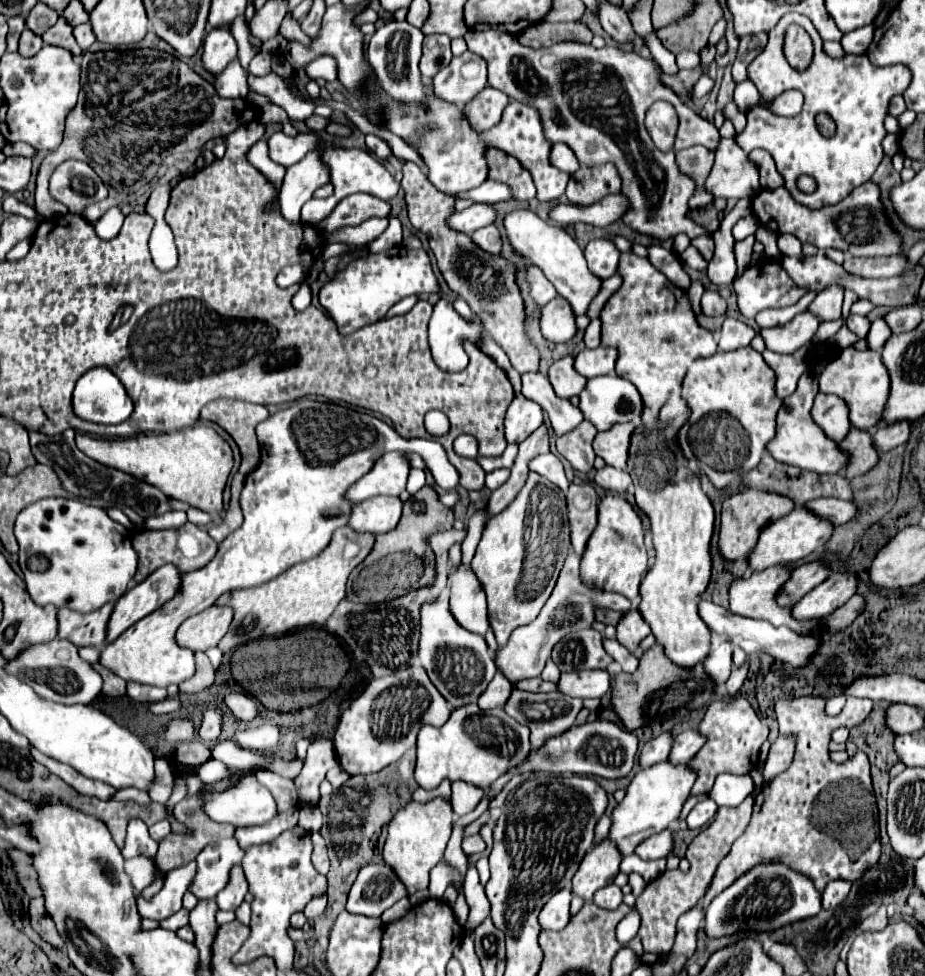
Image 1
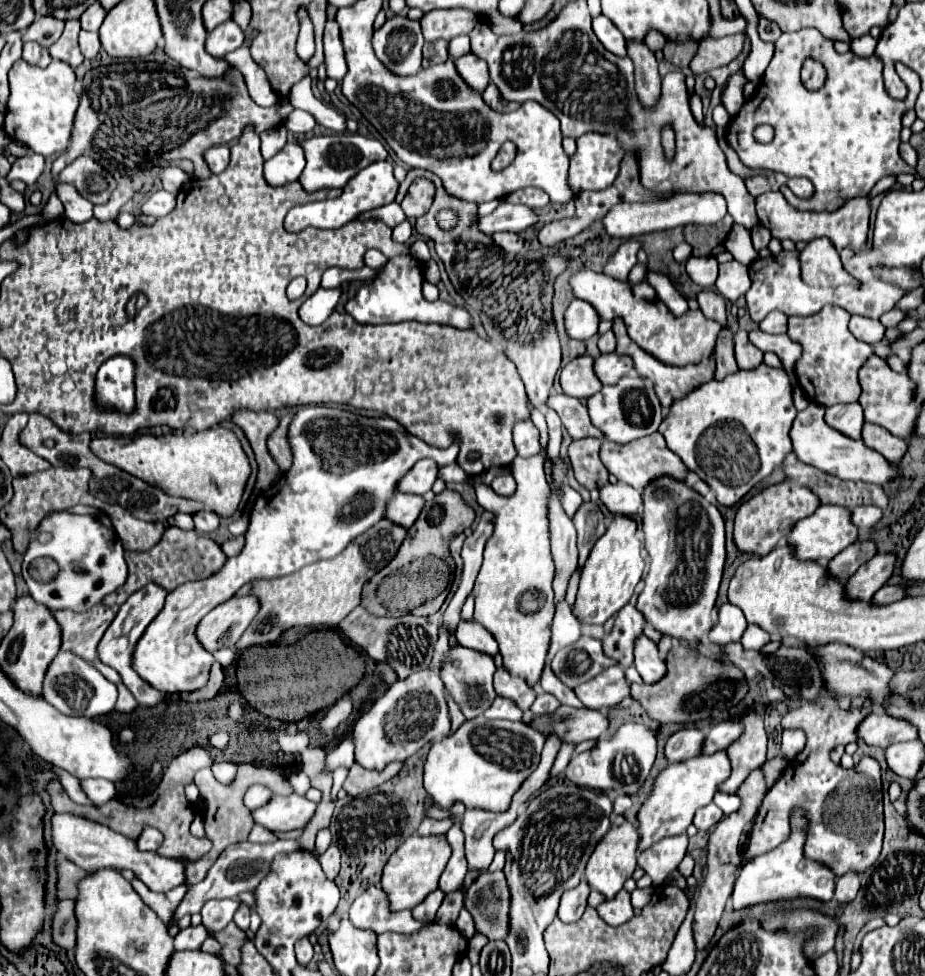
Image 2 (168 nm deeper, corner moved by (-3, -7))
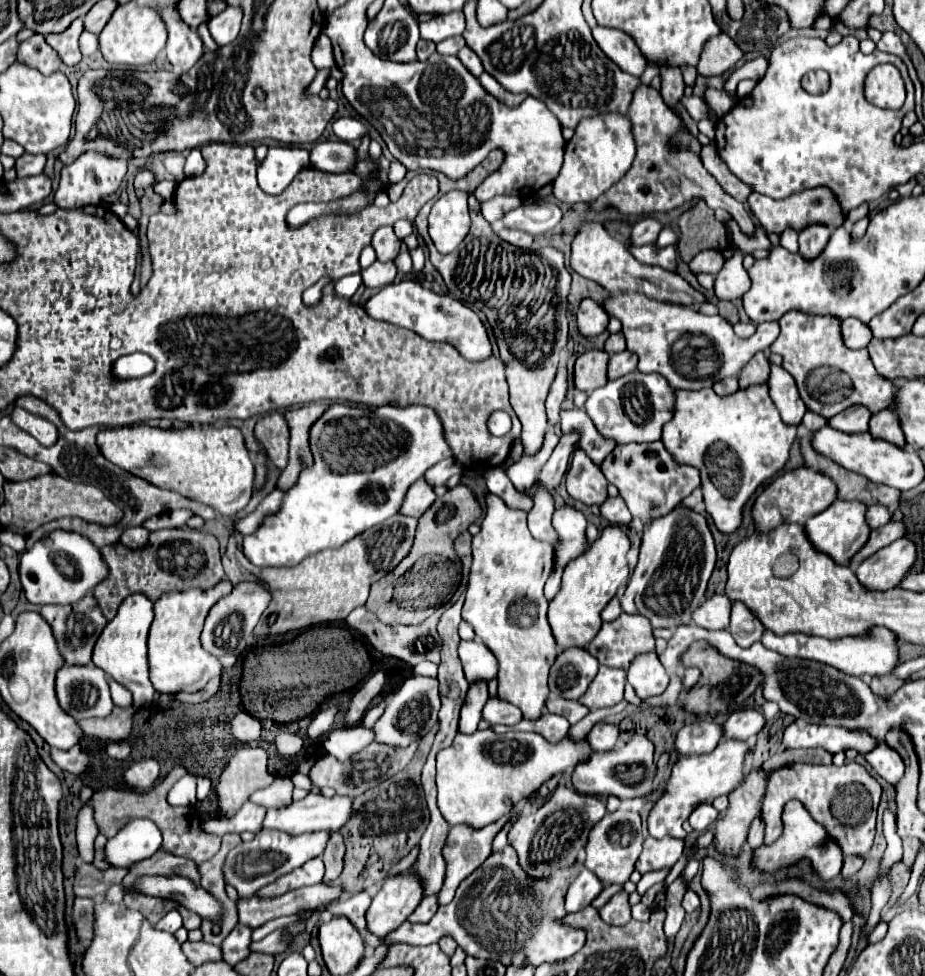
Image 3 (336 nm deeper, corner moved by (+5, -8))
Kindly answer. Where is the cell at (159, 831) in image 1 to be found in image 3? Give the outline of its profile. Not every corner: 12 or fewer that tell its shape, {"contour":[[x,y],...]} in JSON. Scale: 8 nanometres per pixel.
{"contour":[[133,819],[105,845],[111,867],[131,867],[161,847],[149,819]]}

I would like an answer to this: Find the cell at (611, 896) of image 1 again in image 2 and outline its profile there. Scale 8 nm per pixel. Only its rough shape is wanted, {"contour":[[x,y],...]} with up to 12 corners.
{"contour":[[621,890],[613,900],[597,906],[609,926],[633,918],[629,892]]}

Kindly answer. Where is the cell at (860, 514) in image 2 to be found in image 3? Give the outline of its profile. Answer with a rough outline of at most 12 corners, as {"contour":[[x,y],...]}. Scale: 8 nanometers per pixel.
{"contour":[[883,505],[867,509],[867,523],[875,529],[889,523],[893,511]]}

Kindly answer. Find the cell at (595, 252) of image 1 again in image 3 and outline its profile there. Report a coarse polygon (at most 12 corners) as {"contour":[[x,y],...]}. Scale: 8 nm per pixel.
{"contour":[[645,217],[633,227],[633,243],[655,243],[663,225]]}

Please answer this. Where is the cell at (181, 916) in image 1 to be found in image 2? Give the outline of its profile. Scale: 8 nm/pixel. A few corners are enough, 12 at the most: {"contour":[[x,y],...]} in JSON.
{"contour":[[187,926],[173,938],[175,950],[197,950],[205,926]]}

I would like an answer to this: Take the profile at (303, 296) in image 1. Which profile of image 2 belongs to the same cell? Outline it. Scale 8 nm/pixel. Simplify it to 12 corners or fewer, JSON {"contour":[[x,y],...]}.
{"contour":[[319,288],[301,304],[299,316],[323,324],[339,300],[339,288]]}

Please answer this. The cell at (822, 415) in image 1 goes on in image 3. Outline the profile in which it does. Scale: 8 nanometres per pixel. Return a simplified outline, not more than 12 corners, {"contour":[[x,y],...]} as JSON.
{"contour":[[857,405],[829,419],[833,429],[863,433],[871,411]]}

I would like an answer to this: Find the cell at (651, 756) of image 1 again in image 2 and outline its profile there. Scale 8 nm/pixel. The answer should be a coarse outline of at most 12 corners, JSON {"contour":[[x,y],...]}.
{"contour":[[679,730],[665,744],[669,762],[701,754],[703,734]]}

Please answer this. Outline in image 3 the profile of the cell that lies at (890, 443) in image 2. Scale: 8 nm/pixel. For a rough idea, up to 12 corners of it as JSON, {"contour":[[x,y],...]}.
{"contour":[[893,409],[871,417],[869,431],[905,447],[901,423]]}

